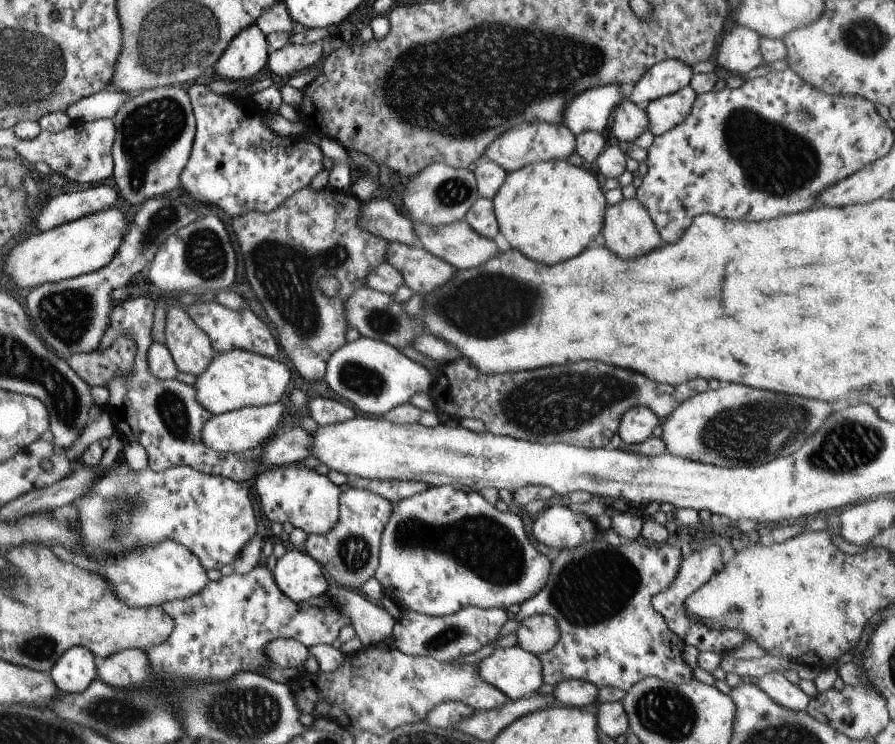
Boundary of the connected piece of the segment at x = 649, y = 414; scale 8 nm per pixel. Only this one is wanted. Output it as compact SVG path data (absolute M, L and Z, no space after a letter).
M648 406L628 407L618 422L617 432L623 444L638 444L649 438L660 423L661 420Z

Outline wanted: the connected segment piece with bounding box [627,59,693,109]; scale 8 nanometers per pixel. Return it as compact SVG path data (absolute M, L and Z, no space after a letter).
M667 59L658 62L635 82L627 100L643 109L648 102L687 87L692 75L691 66L683 61Z

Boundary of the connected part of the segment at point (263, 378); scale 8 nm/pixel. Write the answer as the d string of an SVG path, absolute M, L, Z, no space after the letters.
M239 349L215 353L208 367L196 376L196 401L212 415L220 415L243 407L258 407L281 400L291 380L289 368L277 358Z

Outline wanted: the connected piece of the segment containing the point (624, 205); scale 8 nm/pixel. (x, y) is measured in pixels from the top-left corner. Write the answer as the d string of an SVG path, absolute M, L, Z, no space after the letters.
M635 198L623 199L617 204L607 205L604 210L599 236L603 238L603 246L607 250L611 250L617 258L623 258L623 260L643 256L643 254L647 254L647 252L661 246L660 236L653 221L649 218L645 207L637 202Z

